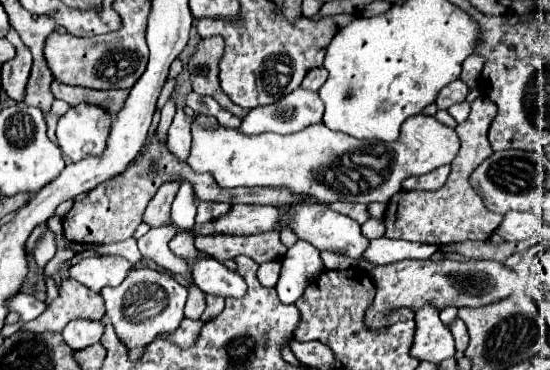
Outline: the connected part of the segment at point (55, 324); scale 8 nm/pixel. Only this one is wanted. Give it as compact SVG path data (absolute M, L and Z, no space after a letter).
M63 280L59 286L59 296L47 306L47 310L23 324L23 330L41 334L41 332L61 332L67 322L75 318L101 320L105 314L105 306L101 296L87 286L81 286L77 280Z

